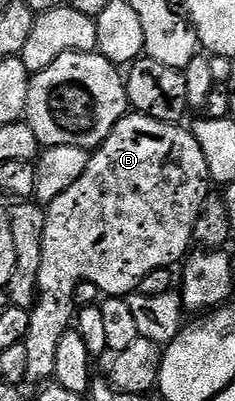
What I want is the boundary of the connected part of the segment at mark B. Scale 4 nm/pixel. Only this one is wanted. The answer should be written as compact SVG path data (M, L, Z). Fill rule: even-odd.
M130 111L122 118L122 120L120 120L120 122L118 122L118 124L115 126L115 130L112 132L111 135L108 136L106 140L102 142L101 147L96 149L96 151L94 151L92 155L90 155L87 170L83 170L83 174L80 176L80 178L78 178L75 182L71 182L71 186L67 186L67 190L63 190L63 194L59 194L59 198L55 198L55 202L51 202L45 208L45 229L43 230L43 262L41 263L41 265L39 266L39 270L37 271L37 289L39 293L37 294L35 303L30 311L29 317L31 318L31 326L27 330L27 334L25 335L25 339L23 341L24 344L27 346L27 377L30 381L45 380L41 382L49 382L53 380L53 371L55 370L55 357L59 350L59 338L63 338L63 334L70 331L71 325L74 323L75 320L75 297L77 294L78 286L88 282L97 285L97 287L102 290L113 288L109 290L115 290L116 295L125 298L128 297L134 290L140 289L143 278L147 278L147 274L151 274L151 270L159 270L160 268L166 266L177 266L186 259L187 253L190 251L189 243L192 245L195 240L193 231L195 230L195 226L197 225L197 219L199 218L199 214L201 213L201 208L205 204L205 199L207 199L209 195L211 195L211 181L209 178L209 171L207 170L207 158L203 158L203 150L199 146L199 142L193 137L192 131L190 131L188 127L181 127L185 126L182 126L180 123L168 124L167 122L156 120L155 118L151 118L150 116L143 116L139 112Z

